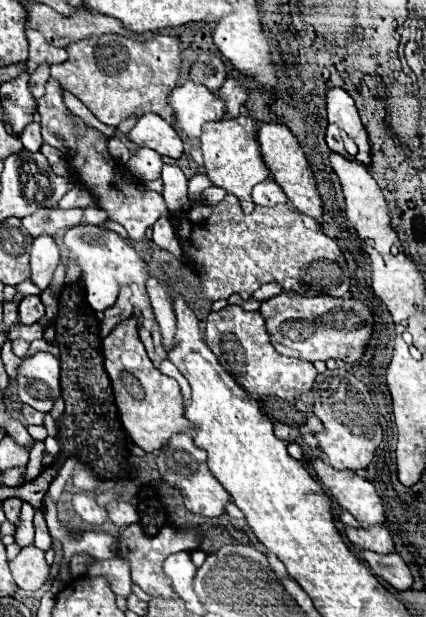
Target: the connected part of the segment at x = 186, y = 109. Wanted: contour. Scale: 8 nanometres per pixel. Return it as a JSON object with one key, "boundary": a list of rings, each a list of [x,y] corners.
{"boundary":[[[191,80],[171,92],[169,104],[175,110],[177,128],[191,138],[199,138],[205,122],[221,120],[227,112],[223,98],[215,98],[215,94],[207,90],[207,86],[195,84]]]}

